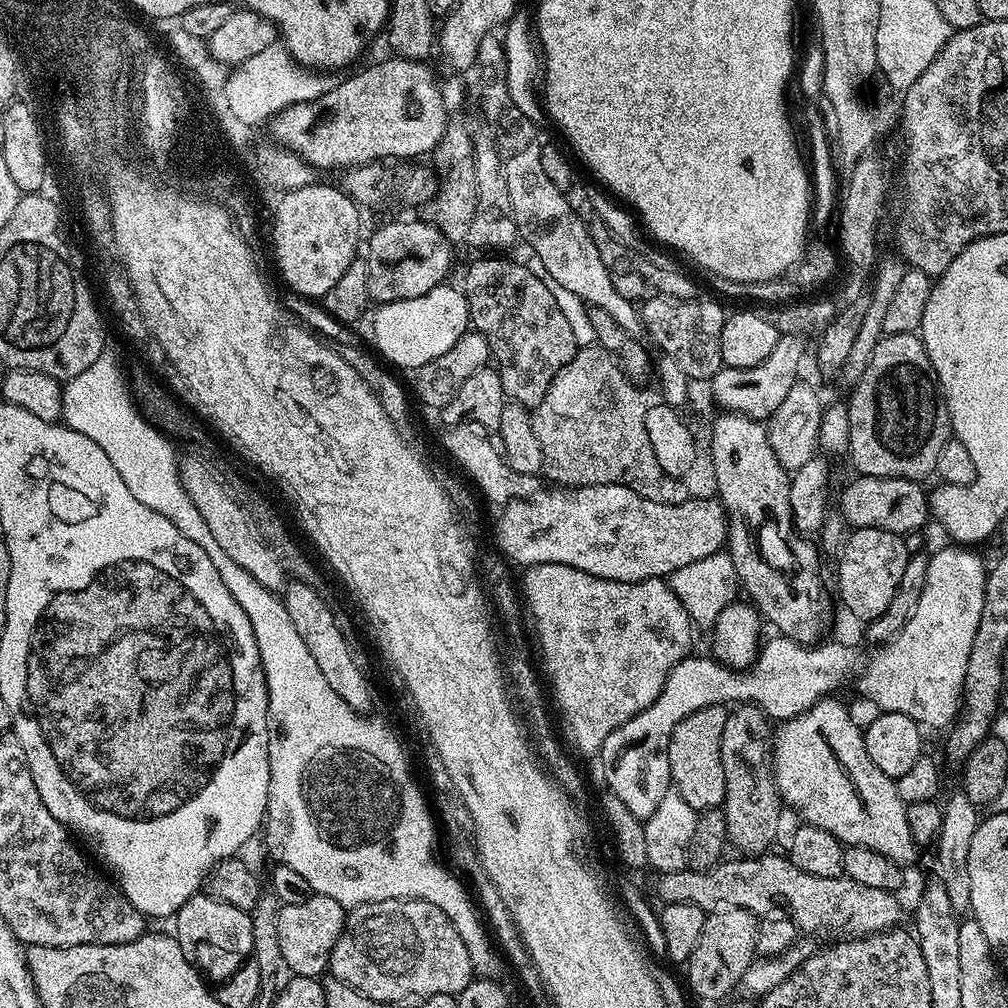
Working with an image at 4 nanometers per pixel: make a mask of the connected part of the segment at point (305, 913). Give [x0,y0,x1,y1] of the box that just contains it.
[278,894,346,976]

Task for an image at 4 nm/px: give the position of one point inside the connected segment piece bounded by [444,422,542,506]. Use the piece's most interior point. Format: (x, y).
(477, 451)

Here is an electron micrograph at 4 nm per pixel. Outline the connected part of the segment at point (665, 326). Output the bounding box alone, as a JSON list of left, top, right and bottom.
[639,295,726,381]

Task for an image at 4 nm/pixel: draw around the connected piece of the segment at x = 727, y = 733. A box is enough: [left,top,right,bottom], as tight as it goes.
[722,702,782,854]

